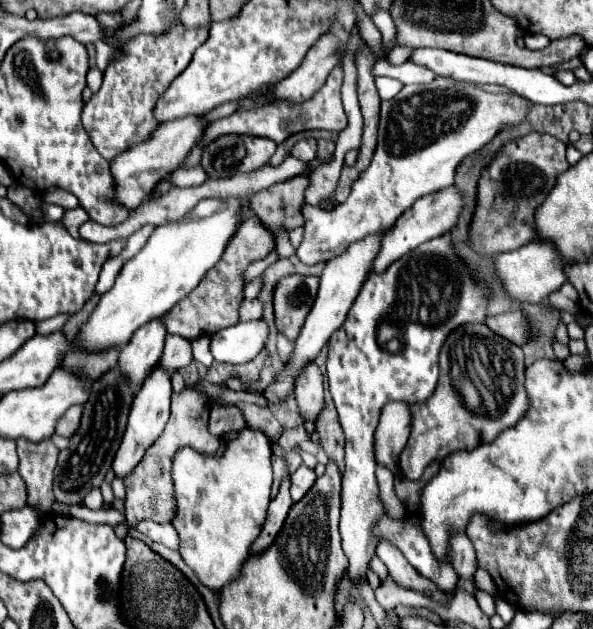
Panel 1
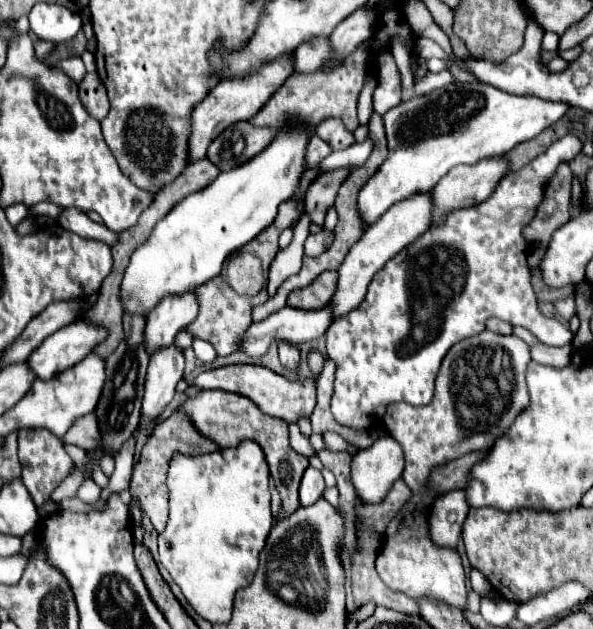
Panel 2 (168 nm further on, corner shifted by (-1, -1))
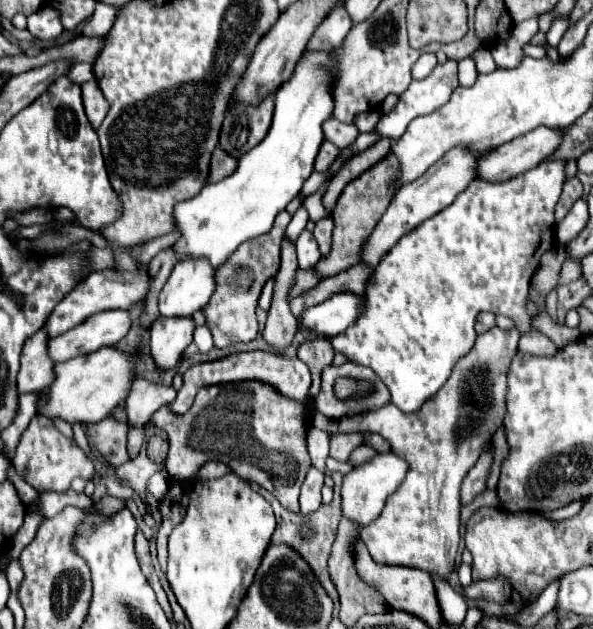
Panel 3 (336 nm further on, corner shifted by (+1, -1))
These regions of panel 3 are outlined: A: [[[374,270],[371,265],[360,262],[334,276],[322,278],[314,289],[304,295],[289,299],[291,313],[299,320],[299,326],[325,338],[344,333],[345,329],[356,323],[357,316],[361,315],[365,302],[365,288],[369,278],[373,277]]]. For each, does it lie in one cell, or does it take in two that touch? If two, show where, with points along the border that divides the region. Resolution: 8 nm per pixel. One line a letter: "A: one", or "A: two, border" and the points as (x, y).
A: two, border (364, 296), (348, 291), (335, 293), (322, 302), (307, 308), (298, 317), (299, 319)

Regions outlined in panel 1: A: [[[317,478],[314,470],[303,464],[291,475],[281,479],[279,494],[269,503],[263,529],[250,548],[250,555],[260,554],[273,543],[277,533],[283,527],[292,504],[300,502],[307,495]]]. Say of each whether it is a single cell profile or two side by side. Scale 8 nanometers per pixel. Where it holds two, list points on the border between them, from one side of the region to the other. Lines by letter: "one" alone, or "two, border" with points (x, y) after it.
A: two, border (290, 475), (289, 493), (294, 502)

